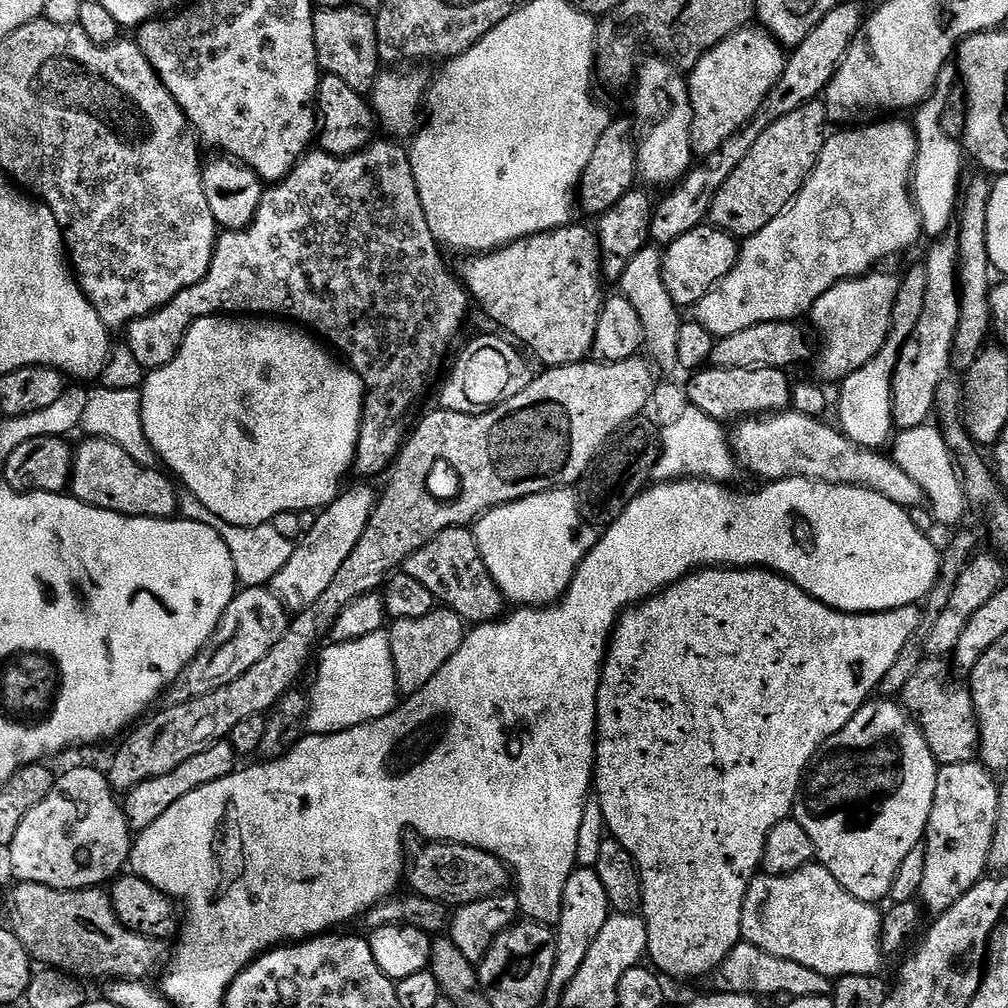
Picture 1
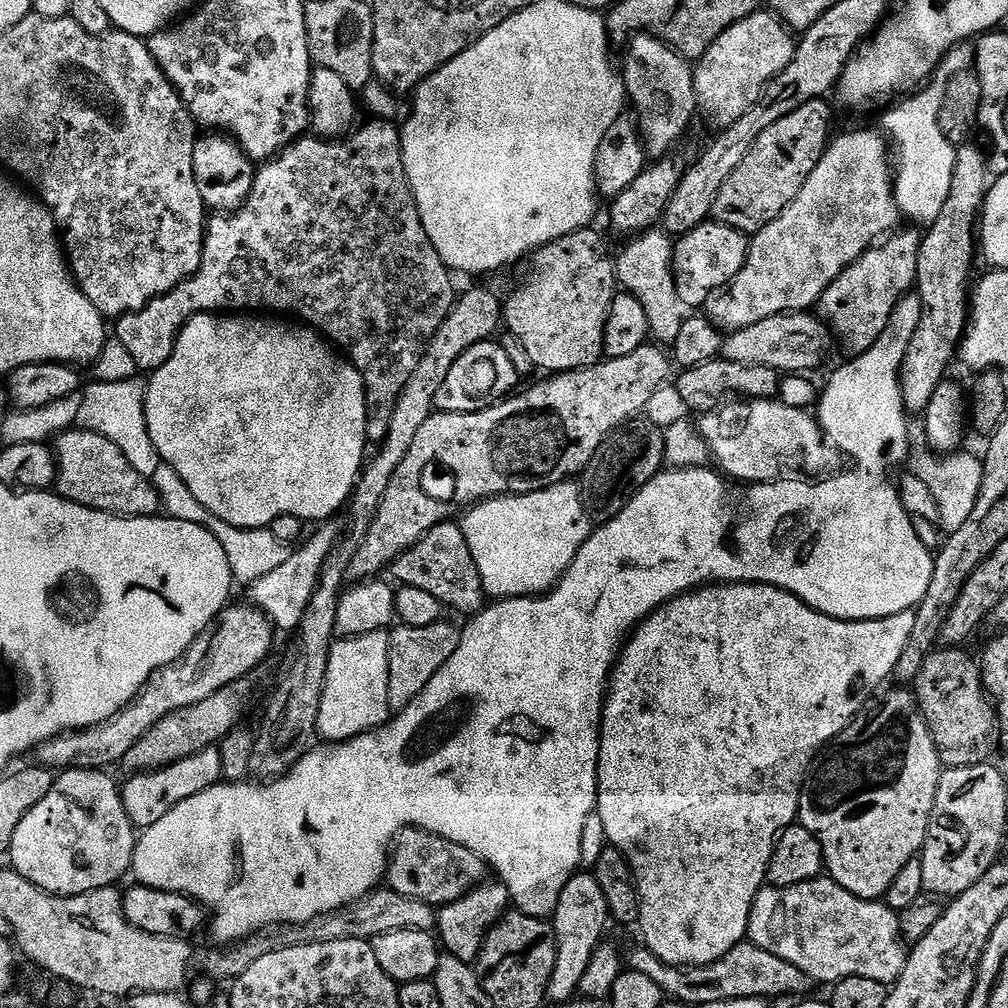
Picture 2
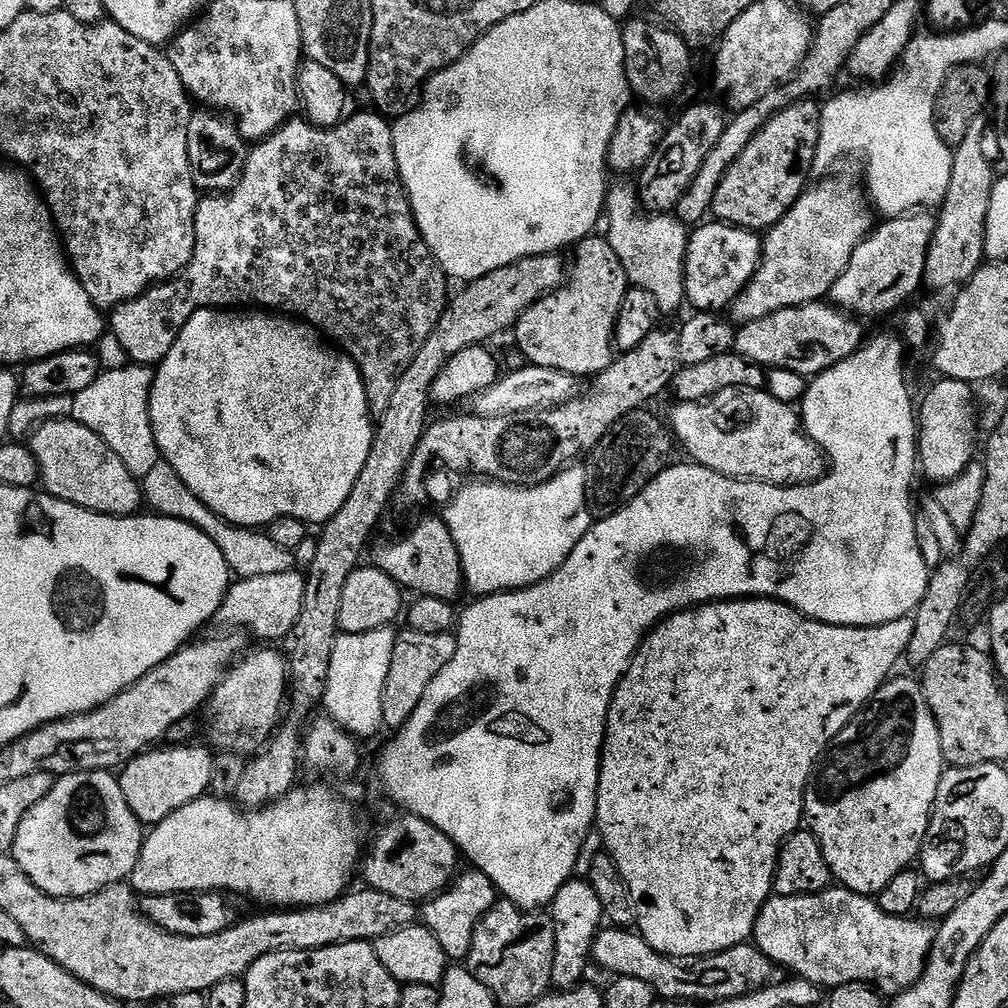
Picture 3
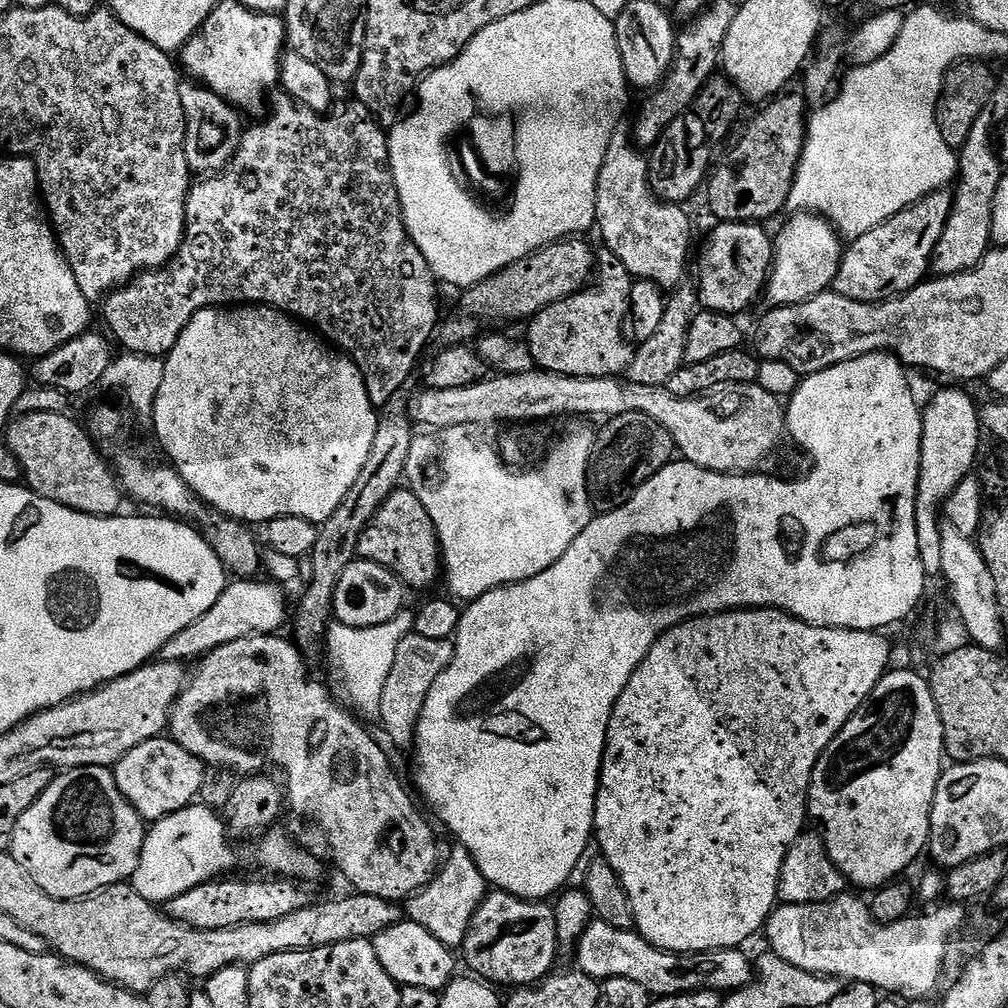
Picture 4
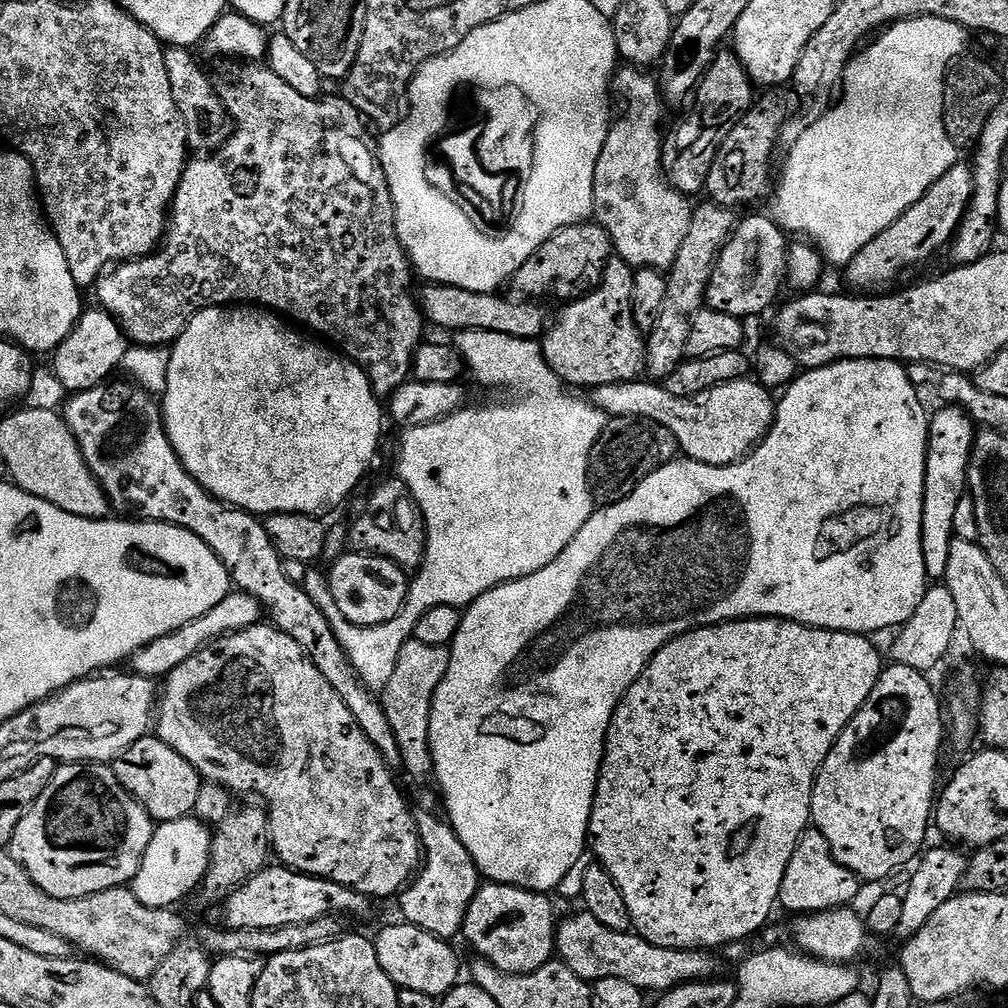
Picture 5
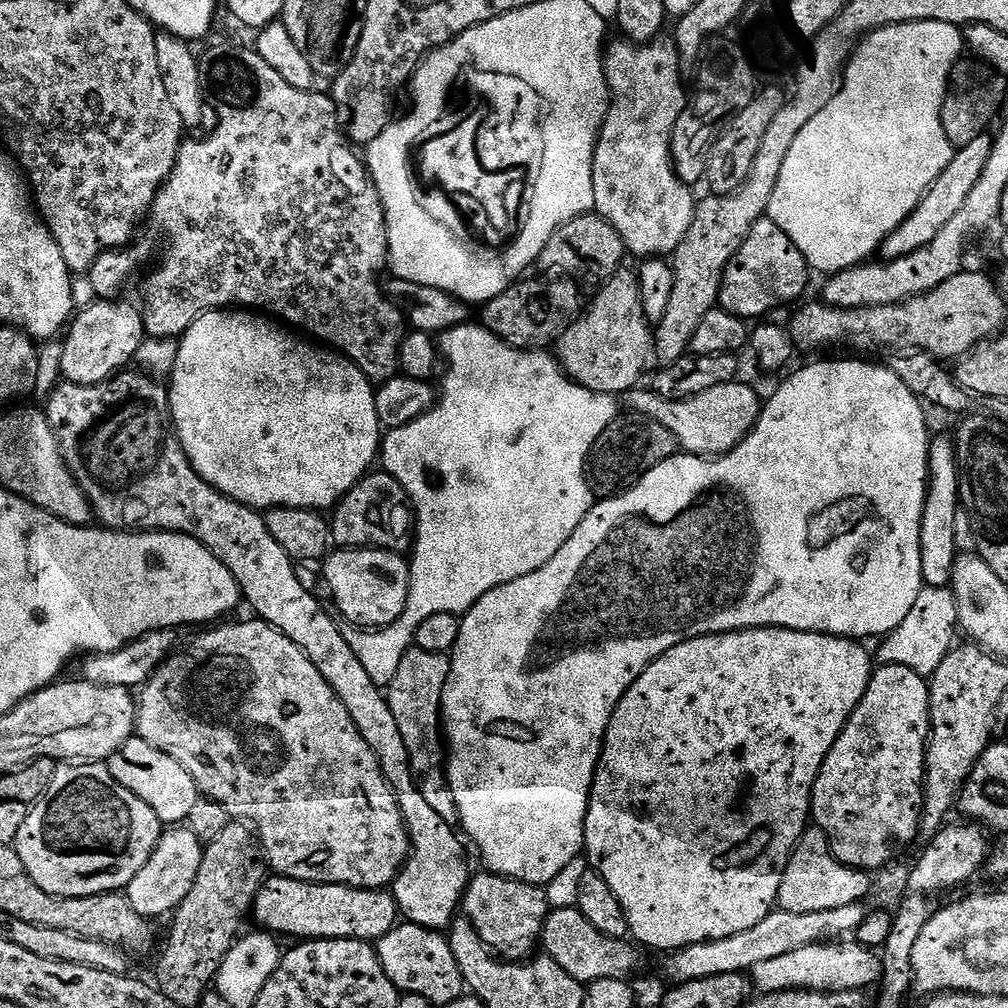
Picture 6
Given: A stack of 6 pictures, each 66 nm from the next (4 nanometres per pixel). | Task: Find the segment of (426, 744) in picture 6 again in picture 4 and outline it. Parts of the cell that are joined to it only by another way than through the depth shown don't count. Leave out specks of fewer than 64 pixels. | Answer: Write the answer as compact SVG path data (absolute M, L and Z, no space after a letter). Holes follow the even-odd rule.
M415 631L398 642L398 654L394 654L394 670L390 670L386 686L382 686L382 706L378 717L378 723L392 739L394 747L411 749L415 745L416 727L422 706L426 706L426 694L430 694L430 686L434 686L434 678L438 678L438 674L450 666L455 649L452 640L422 638L422 634Z

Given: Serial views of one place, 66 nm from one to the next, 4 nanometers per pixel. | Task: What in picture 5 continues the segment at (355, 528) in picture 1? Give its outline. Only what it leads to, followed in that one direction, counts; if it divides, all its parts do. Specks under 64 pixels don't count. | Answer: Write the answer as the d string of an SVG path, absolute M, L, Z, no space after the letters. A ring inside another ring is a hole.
M239 590L229 591L228 596L222 598L222 602L214 606L214 610L202 614L202 618L194 618L194 622L186 622L186 626L178 626L178 630L170 634L162 634L162 638L154 638L154 642L135 652L130 661L131 671L147 680L159 681L161 678L166 678L178 666L182 666L186 658L198 654L200 649L211 644L213 640L221 640L223 636L228 636L232 632L241 632L261 623L260 612L262 606L252 596L247 596L245 592Z

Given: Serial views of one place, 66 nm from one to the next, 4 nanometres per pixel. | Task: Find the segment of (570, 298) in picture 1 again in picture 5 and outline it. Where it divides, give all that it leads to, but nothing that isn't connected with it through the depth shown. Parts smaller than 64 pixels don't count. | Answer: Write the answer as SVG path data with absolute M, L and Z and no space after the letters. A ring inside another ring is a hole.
M613 258L609 260L602 282L593 292L587 296L581 296L578 300L565 303L564 308L547 325L542 336L544 357L554 370L558 379L565 385L576 390L591 390L621 384L627 380L637 379L646 368L646 336L638 330L634 322L634 310L632 309L632 295L634 294L634 270L625 260Z

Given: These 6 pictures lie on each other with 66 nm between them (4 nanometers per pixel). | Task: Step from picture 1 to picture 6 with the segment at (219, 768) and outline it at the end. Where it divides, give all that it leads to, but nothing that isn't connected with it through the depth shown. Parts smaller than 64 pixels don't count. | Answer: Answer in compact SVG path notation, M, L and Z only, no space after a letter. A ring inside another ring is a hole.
M133 735L122 747L108 757L110 774L114 774L114 782L126 786L130 794L142 798L154 814L158 814L161 825L180 826L187 821L194 802L201 800L200 789L196 787L194 778L190 778L187 770L170 754L158 750L158 746L150 746L141 736Z

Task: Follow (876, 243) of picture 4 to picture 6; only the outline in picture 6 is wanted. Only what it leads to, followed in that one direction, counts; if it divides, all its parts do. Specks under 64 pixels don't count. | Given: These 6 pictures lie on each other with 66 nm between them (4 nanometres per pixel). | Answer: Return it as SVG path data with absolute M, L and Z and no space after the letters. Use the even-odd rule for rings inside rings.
M985 134L967 146L955 149L952 154L950 166L938 174L936 181L930 186L930 190L918 202L918 206L885 238L878 249L879 255L884 260L897 260L906 258L906 254L914 254L922 250L922 246L930 246L934 238L954 219L954 214L966 206L966 198L970 198L970 190L978 186L978 178L982 178L982 170L986 170L986 162L990 162L990 150L993 137Z

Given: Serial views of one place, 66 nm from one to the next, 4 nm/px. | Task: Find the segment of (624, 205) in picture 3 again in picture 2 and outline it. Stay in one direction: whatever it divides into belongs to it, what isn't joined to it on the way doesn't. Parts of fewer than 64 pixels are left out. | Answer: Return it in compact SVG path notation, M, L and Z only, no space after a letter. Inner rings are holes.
M649 230L639 233L627 241L628 244L615 257L616 278L619 287L634 294L646 310L648 335L657 345L671 346L682 330L686 309L682 298L678 298L678 286L674 286L672 269L673 237L663 230Z

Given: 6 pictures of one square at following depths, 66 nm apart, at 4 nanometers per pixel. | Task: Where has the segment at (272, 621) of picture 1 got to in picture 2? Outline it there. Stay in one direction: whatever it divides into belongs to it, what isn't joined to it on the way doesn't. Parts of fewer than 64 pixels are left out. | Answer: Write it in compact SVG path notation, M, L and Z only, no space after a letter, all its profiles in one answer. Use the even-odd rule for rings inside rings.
M229 606L216 617L212 627L206 629L184 655L173 664L155 672L148 680L148 685L123 708L117 716L95 724L92 728L82 728L78 732L66 732L47 740L35 749L35 763L41 768L53 770L71 770L73 768L91 768L104 770L107 764L119 765L126 750L146 734L162 718L174 710L194 706L194 702L206 702L210 694L218 694L236 680L251 677L252 671L263 662L272 648L274 625L259 608L235 608Z

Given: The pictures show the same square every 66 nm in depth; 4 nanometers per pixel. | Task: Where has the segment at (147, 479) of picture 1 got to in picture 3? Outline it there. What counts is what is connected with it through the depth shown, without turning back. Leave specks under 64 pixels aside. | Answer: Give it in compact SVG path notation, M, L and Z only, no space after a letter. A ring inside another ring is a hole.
M71 418L47 420L31 433L31 440L38 480L49 496L103 516L131 516L141 511L141 481L130 473L107 442L86 426Z

